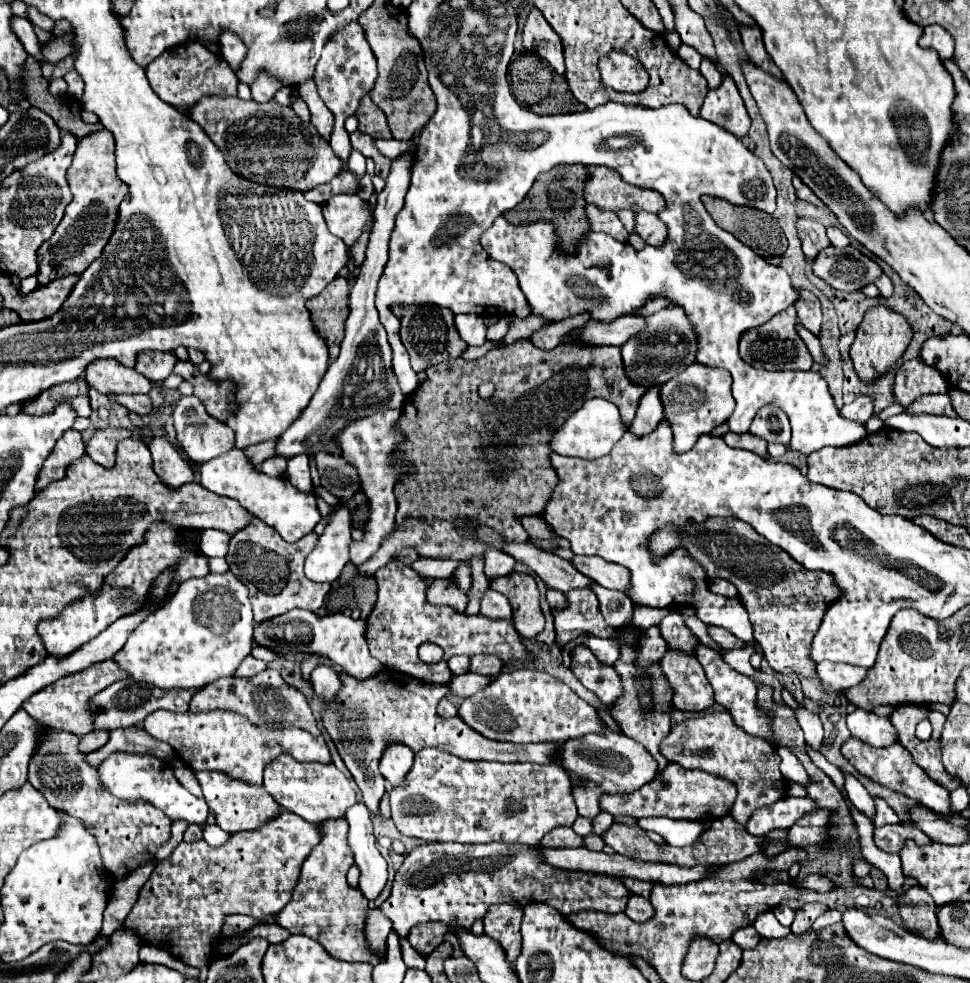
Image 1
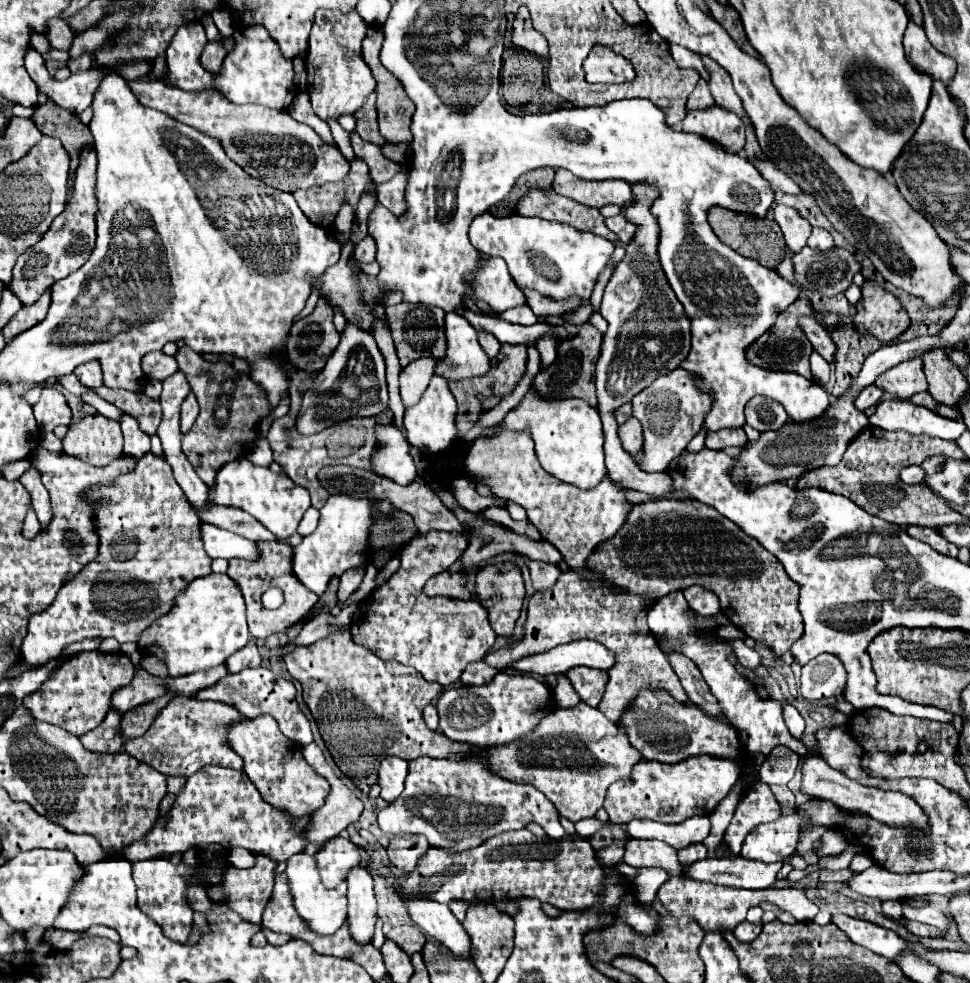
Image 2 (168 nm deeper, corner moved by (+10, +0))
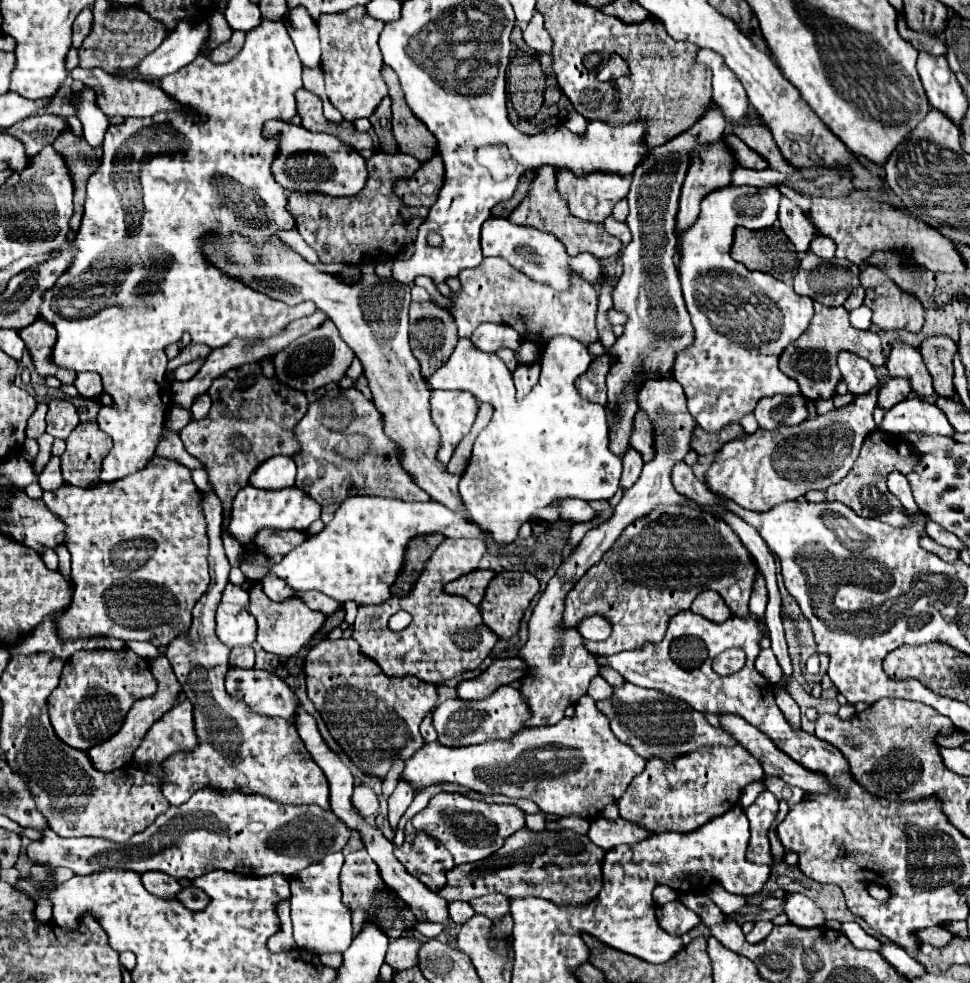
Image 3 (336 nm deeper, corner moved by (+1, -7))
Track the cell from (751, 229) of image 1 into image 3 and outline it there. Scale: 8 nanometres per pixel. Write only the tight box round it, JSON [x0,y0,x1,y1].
[731,227,799,283]

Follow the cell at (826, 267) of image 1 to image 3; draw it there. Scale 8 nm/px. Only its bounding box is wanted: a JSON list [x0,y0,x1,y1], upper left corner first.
[795,251,861,305]

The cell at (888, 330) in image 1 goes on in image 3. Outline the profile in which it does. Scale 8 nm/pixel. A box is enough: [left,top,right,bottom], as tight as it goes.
[861,267,923,333]

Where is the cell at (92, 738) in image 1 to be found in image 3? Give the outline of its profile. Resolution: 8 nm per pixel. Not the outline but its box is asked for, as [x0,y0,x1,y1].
[89,655,181,773]

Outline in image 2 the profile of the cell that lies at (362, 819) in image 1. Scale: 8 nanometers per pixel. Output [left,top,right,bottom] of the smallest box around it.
[348,866,376,944]

